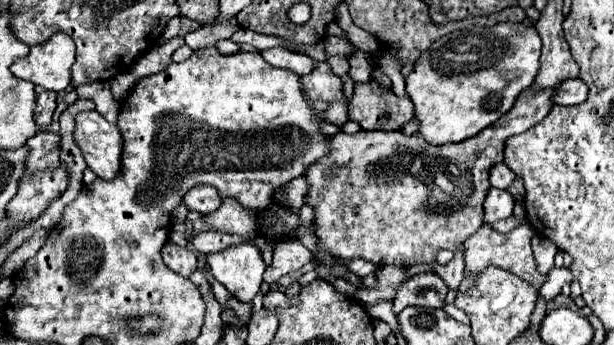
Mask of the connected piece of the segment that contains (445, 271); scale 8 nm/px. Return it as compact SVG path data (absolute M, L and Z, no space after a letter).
M459 248L455 252L455 258L447 266L435 263L434 271L443 278L443 282L447 284L449 290L457 290L461 280L463 280L463 266L465 266L465 262L463 262L463 248Z

